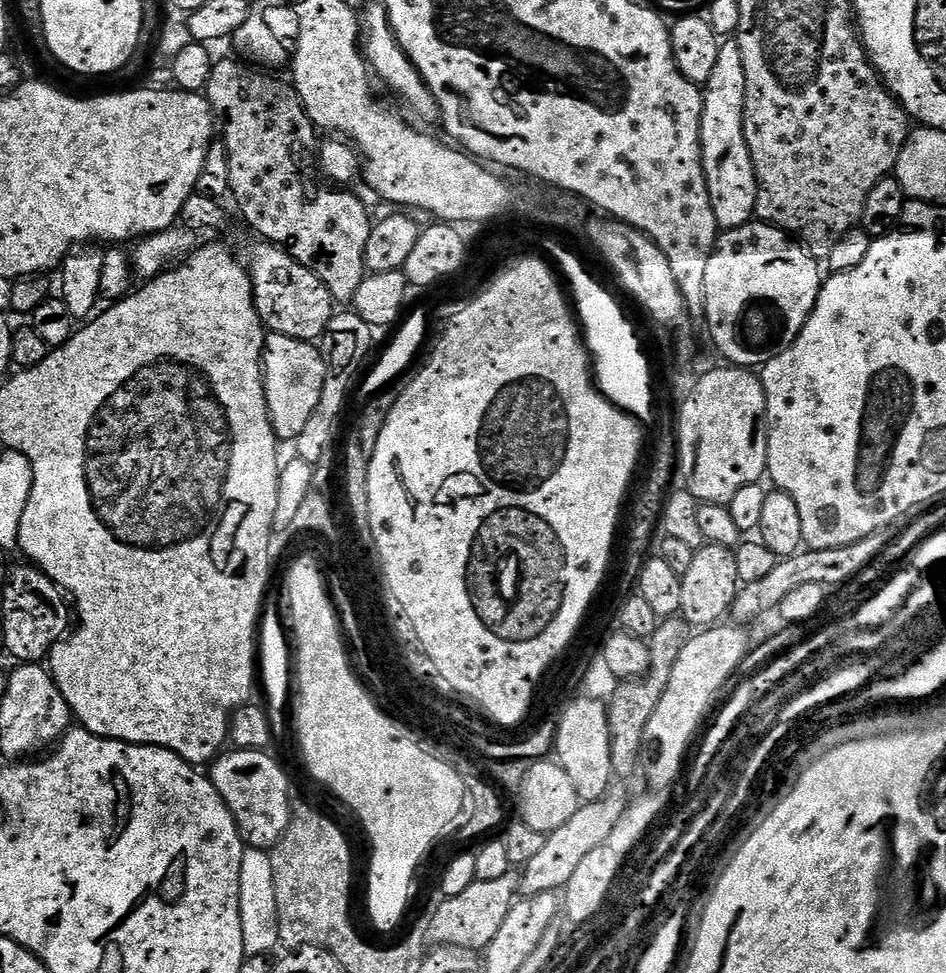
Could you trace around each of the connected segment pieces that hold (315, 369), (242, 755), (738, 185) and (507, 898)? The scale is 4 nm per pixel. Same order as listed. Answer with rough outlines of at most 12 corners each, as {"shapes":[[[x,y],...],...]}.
{"shapes":[[[271,333],[264,393],[277,441],[294,442],[322,398],[315,343]],[[267,751],[212,761],[245,845],[271,850],[292,820],[288,776]],[[721,43],[703,85],[700,157],[717,229],[756,216],[746,70]],[[515,871],[441,899],[432,944],[483,950],[520,891]]]}

